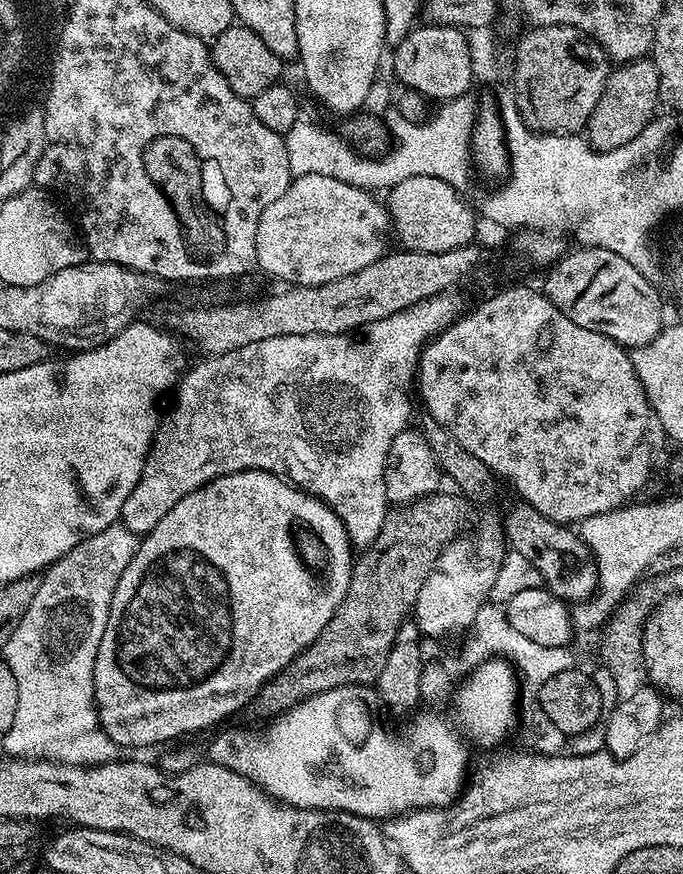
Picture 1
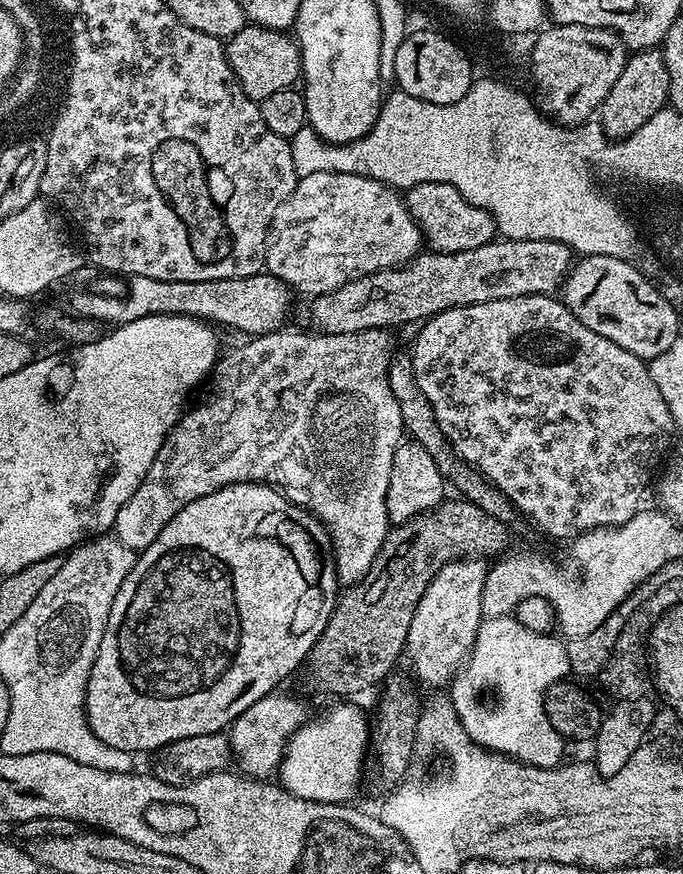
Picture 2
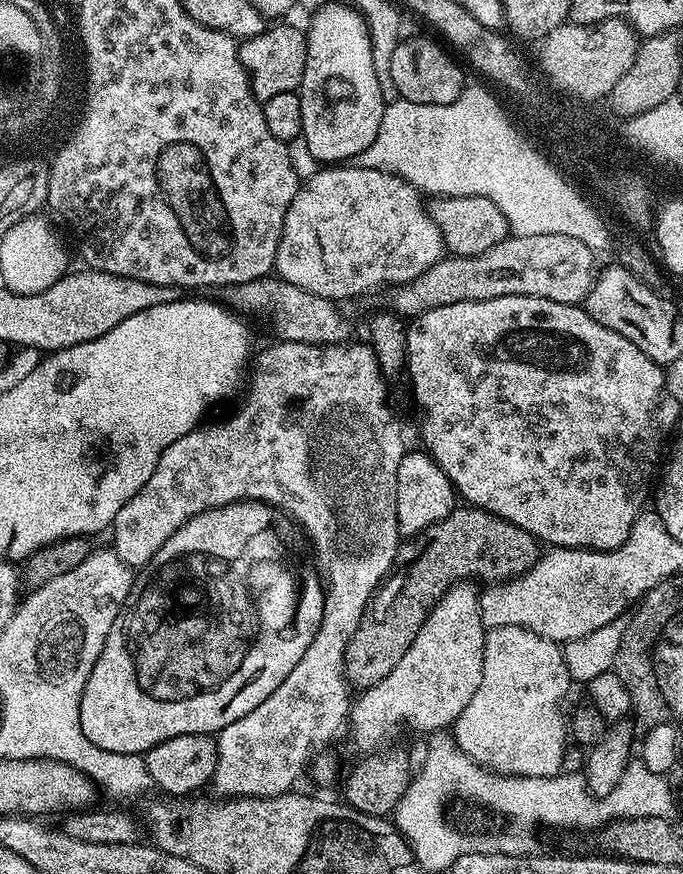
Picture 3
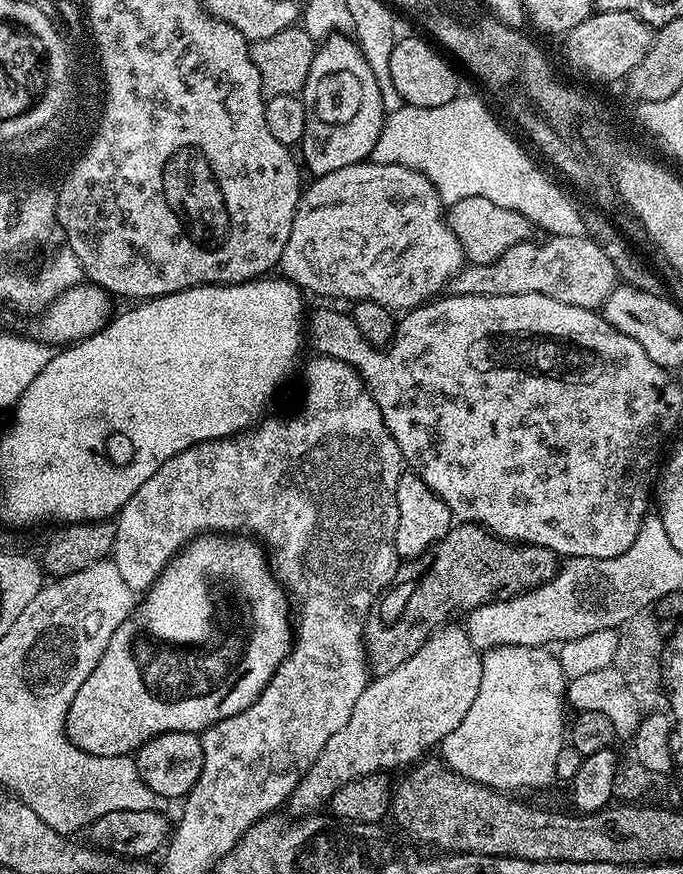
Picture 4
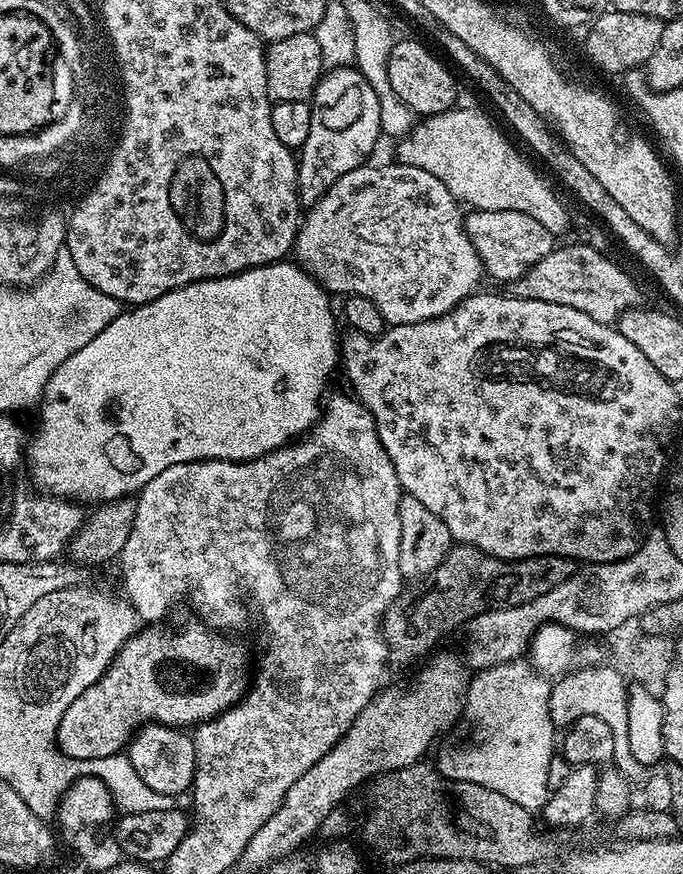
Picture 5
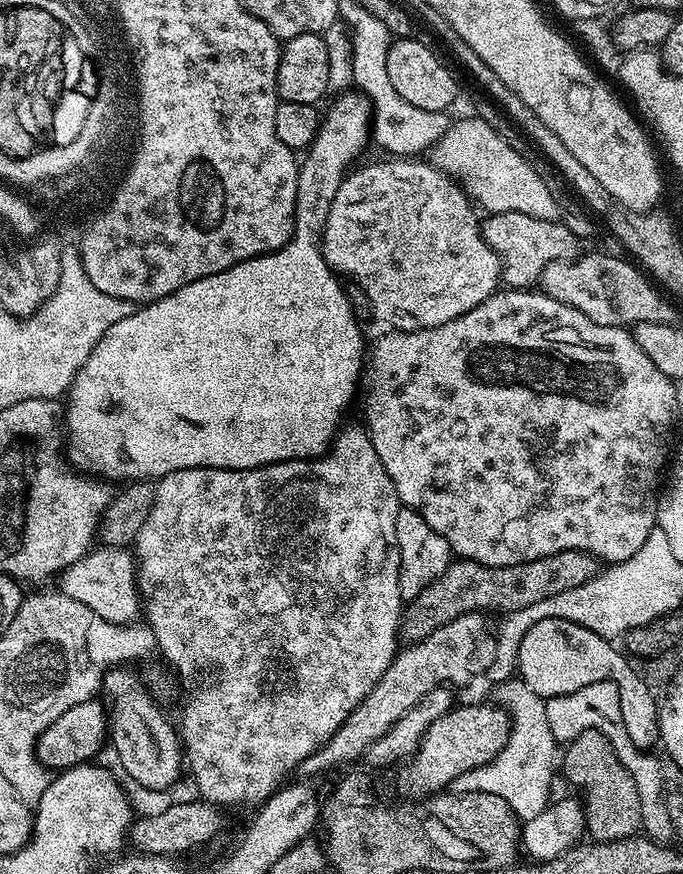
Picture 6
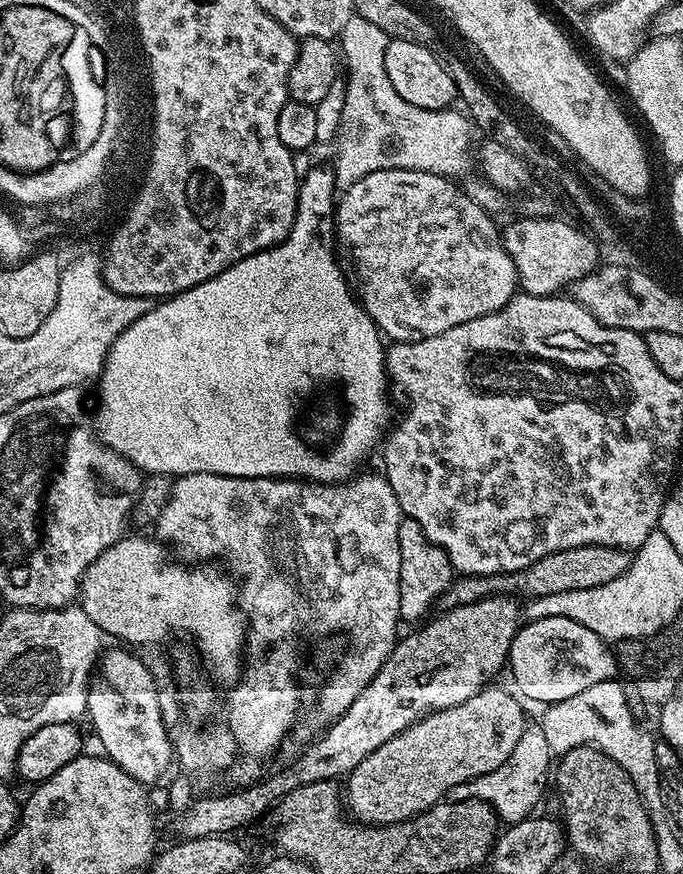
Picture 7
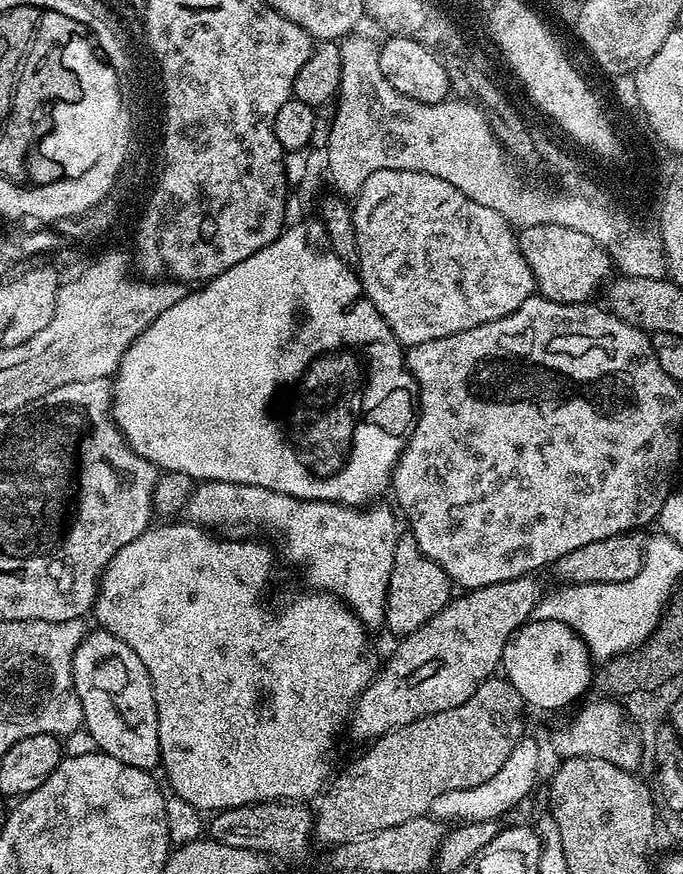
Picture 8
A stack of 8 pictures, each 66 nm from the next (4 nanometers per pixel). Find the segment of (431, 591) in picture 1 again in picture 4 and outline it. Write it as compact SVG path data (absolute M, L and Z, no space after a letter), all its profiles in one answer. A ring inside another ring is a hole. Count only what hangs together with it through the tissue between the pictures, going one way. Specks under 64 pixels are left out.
M447 624L436 629L431 638L419 648L419 652L406 662L402 662L398 669L390 671L389 674L373 677L358 698L348 719L348 725L330 737L330 742L326 742L322 754L318 754L310 770L300 779L298 786L289 796L287 811L292 811L291 815L296 818L319 813L335 792L351 780L362 779L376 773L387 773L390 768L396 768L399 764L411 765L419 761L427 753L424 751L431 746L432 735L435 732L443 734L454 730L462 722L460 716L468 714L480 690L483 674L482 657L480 650L473 646L463 625Z

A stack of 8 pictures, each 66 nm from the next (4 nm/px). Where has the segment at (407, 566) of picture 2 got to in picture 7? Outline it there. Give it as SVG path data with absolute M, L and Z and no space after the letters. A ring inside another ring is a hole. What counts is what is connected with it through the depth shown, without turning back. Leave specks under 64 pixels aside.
M601 544L574 546L570 550L546 554L546 558L538 558L538 562L534 562L522 572L503 572L493 576L461 575L453 579L452 585L442 597L442 604L445 609L450 609L478 602L488 596L524 596L523 598L537 600L543 596L562 594L570 590L590 590L590 586L606 586L606 582L614 582L614 578L621 576L631 564L632 556L622 548Z

